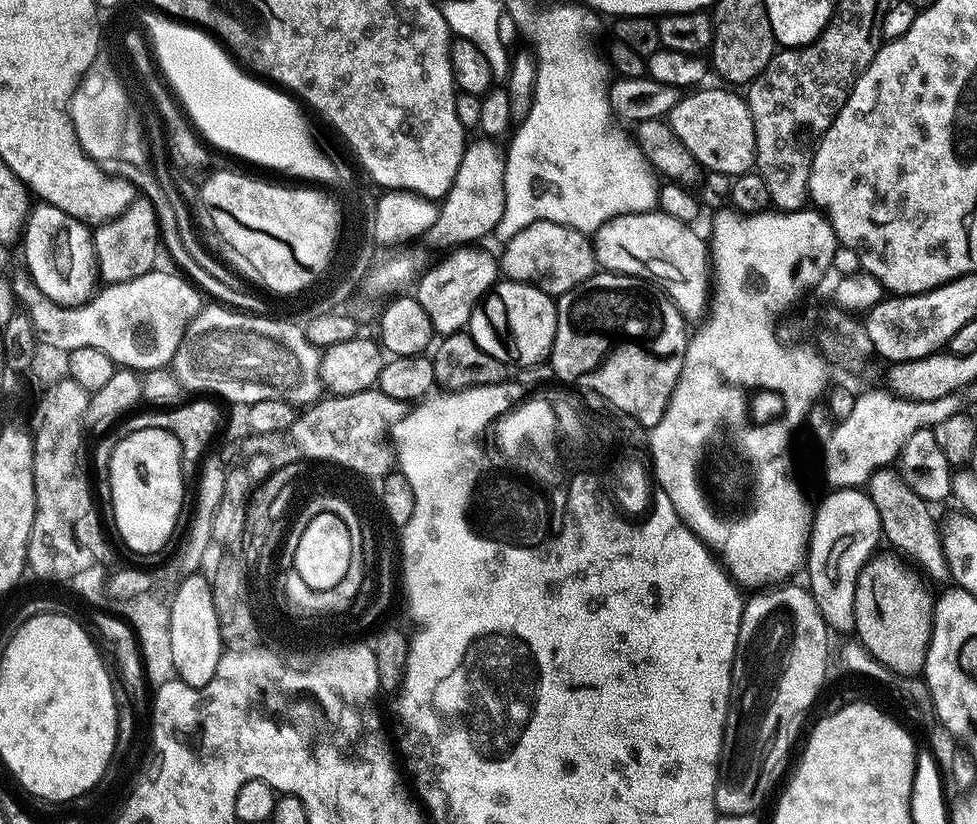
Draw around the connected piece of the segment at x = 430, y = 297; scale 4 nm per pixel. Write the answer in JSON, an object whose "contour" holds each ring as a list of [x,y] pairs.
{"contour":[[[460,246],[449,251],[445,260],[440,260],[424,277],[419,277],[420,285],[414,289],[416,301],[426,310],[426,318],[433,333],[441,337],[452,332],[467,329],[468,319],[474,306],[489,292],[498,280],[498,260],[495,255],[479,252],[476,246]]]}

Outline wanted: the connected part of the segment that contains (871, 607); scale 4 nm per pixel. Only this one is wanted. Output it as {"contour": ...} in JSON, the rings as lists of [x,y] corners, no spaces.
{"contour":[[[883,554],[874,556],[869,560],[867,566],[865,566],[862,574],[858,578],[858,586],[854,594],[854,618],[856,619],[854,636],[855,639],[859,640],[862,646],[866,648],[869,654],[876,658],[878,662],[882,662],[883,666],[889,667],[890,670],[896,672],[900,676],[912,678],[915,672],[917,675],[917,673],[923,669],[924,659],[928,653],[928,643],[932,641],[932,613],[934,611],[934,600],[933,597],[928,597],[927,592],[920,586],[919,580],[906,568],[908,566],[897,559],[895,555],[892,556],[883,556]]]}

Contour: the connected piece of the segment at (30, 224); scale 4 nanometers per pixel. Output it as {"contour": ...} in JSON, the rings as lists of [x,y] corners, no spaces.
{"contour":[[[40,202],[29,211],[22,231],[24,260],[32,281],[50,298],[59,304],[86,304],[93,295],[97,279],[96,254],[93,233],[89,225],[58,210],[58,206]]]}

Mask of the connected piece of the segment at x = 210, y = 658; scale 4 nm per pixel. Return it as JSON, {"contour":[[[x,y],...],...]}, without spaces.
{"contour":[[[185,575],[180,585],[170,596],[168,629],[170,630],[170,651],[174,656],[176,676],[190,686],[201,688],[216,676],[221,653],[225,648],[222,629],[214,606],[212,585],[207,575]]]}

